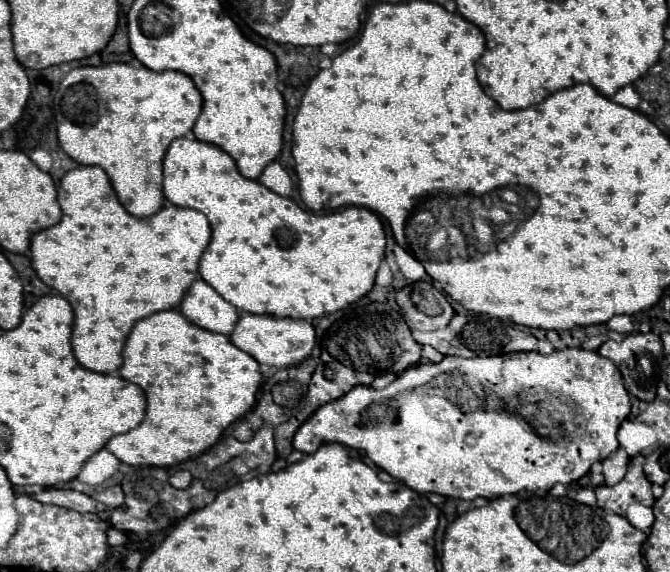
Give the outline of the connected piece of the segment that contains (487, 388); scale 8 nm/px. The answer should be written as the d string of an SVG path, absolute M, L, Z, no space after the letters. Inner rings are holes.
M584 347L554 349L548 355L542 355L536 351L510 351L506 355L472 357L472 359L450 355L450 357L444 357L440 363L420 361L408 367L398 379L394 379L392 385L388 385L382 391L358 385L358 387L352 387L346 395L320 405L316 413L296 431L292 446L295 450L308 454L314 453L323 443L346 445L362 453L366 459L370 459L370 463L384 469L386 473L390 473L394 479L402 481L406 487L410 487L416 493L436 493L436 495L452 497L452 499L474 499L474 497L489 499L491 496L514 495L522 489L528 489L528 491L550 489L554 483L568 485L578 481L584 473L590 471L595 461L606 459L620 445L616 439L616 429L622 423L622 419L626 419L628 413L631 413L631 401L628 391L622 385L622 376L618 374L614 361Z

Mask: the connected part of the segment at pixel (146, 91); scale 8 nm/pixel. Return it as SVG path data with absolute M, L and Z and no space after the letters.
M110 63L102 67L76 67L58 83L58 105L64 121L58 125L60 147L80 165L98 165L106 171L122 207L134 217L148 217L162 205L162 155L166 147L192 129L200 95L192 79L180 71L150 71L146 67L130 67Z

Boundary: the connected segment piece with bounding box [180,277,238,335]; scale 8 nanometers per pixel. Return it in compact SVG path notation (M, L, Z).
M200 277L194 279L194 283L188 287L180 311L184 313L190 323L196 327L202 327L206 331L228 335L234 327L234 321L238 317L238 311L234 305L224 301L208 283L204 283Z

